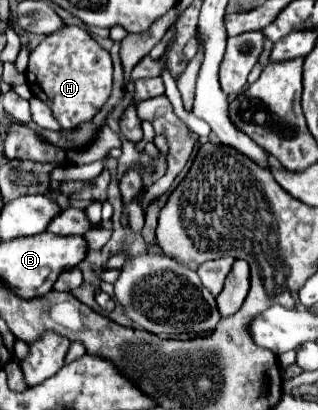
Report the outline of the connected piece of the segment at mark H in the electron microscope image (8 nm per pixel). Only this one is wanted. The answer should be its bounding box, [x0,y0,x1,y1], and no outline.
[27,27,113,129]

